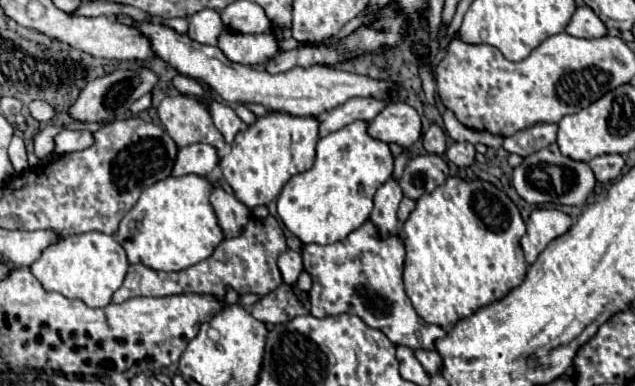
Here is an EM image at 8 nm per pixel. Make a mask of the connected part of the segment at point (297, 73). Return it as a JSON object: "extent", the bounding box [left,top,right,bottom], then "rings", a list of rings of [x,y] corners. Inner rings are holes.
{"extent":[136,19,392,115],"rings":[[[150,19],[136,21],[136,29],[148,37],[150,49],[156,53],[156,57],[170,63],[178,73],[208,83],[224,101],[228,103],[258,103],[272,111],[286,111],[290,115],[320,115],[324,111],[330,111],[350,97],[390,97],[388,87],[392,87],[390,81],[374,81],[364,75],[338,71],[324,65],[310,65],[310,67],[292,67],[284,73],[270,75],[268,71],[256,71],[248,65],[240,65],[234,61],[228,61],[224,53],[218,47],[202,45],[188,35],[180,35],[174,29],[154,23]]]}

